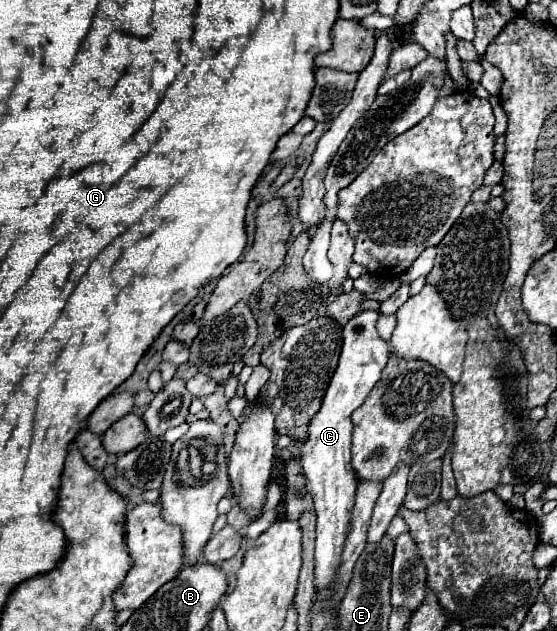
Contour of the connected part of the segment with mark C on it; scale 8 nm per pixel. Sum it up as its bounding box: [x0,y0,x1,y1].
[301,311,389,595]

